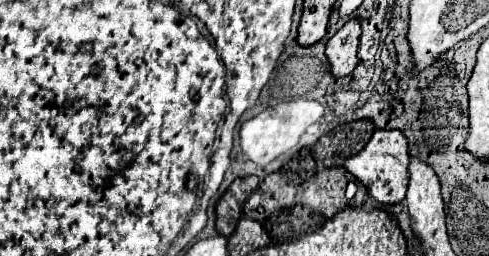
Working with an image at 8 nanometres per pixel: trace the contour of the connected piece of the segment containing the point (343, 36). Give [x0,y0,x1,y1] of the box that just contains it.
[325,18,359,78]

